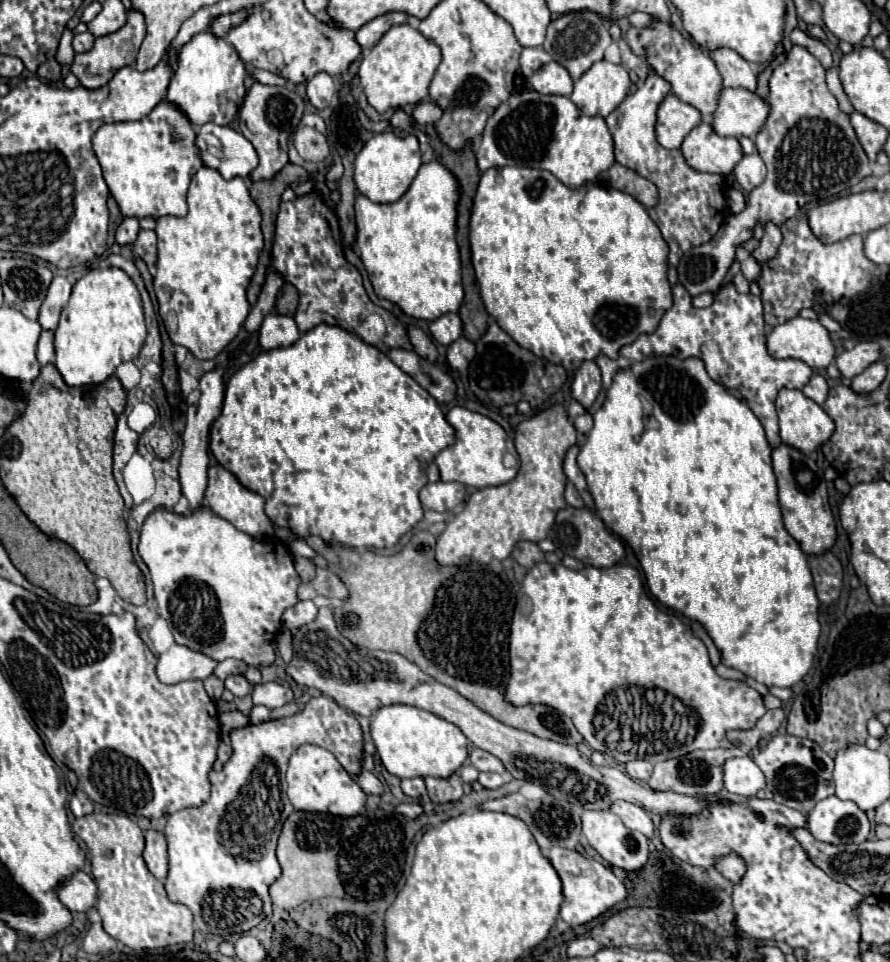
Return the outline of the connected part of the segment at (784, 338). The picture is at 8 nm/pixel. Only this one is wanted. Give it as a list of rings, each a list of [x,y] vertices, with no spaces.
[[[799,315],[769,331],[767,349],[777,359],[801,359],[811,369],[825,369],[837,353],[831,333],[819,321]]]

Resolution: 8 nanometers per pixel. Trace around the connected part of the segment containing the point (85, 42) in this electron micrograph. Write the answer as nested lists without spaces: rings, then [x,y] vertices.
[[[87,31],[87,33],[77,33],[75,37],[73,37],[73,49],[77,51],[77,53],[83,53],[83,51],[89,51],[91,47],[93,47],[93,41],[95,41],[95,37]]]

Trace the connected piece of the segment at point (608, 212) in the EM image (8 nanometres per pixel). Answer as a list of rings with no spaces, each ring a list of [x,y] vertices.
[[[505,167],[501,173],[497,173],[495,169],[489,169],[481,175],[481,181],[473,199],[469,241],[471,241],[471,261],[475,267],[481,299],[485,303],[487,313],[493,315],[495,321],[501,325],[501,329],[505,329],[523,349],[533,351],[537,357],[543,357],[553,365],[563,365],[567,371],[575,371],[583,361],[595,359],[597,355],[607,355],[615,359],[617,349],[621,349],[621,345],[633,343],[643,333],[653,333],[653,329],[657,329],[665,311],[673,305],[673,293],[667,279],[669,247],[659,227],[645,211],[645,207],[637,199],[633,199],[629,193],[619,189],[605,189],[597,183],[585,183],[577,189],[571,189],[563,185],[549,171],[531,169],[531,167]]]

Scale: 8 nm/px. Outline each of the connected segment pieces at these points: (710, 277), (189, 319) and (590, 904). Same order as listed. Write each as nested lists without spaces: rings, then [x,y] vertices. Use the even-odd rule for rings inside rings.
[[[793,45],[785,53],[785,61],[769,79],[767,101],[771,113],[765,127],[755,137],[757,151],[767,165],[767,177],[749,193],[747,207],[741,213],[729,215],[717,235],[713,235],[705,245],[689,249],[689,253],[679,261],[679,281],[693,297],[705,291],[715,293],[721,287],[731,263],[735,261],[735,249],[753,237],[757,223],[765,225],[767,221],[773,221],[775,225],[783,225],[809,201],[831,201],[871,175],[869,159],[849,123],[849,115],[839,111],[837,99],[825,85],[823,65],[805,47]]]
[[[201,167],[189,185],[189,213],[185,217],[159,217],[155,233],[159,239],[155,293],[163,325],[175,345],[185,345],[199,359],[213,359],[233,341],[251,309],[245,293],[263,249],[259,207],[251,199],[245,179],[227,181],[219,171]]]
[[[553,847],[549,851],[549,855],[547,855],[549,861],[553,863],[553,867],[557,869],[557,873],[561,877],[561,883],[563,883],[565,901],[561,905],[561,919],[565,923],[569,923],[571,927],[593,921],[595,917],[605,913],[609,907],[613,907],[615,903],[619,903],[619,901],[623,901],[627,897],[625,885],[613,875],[611,869],[603,867],[595,859],[587,859],[585,855],[577,853],[576,848],[561,849],[561,847]]]

